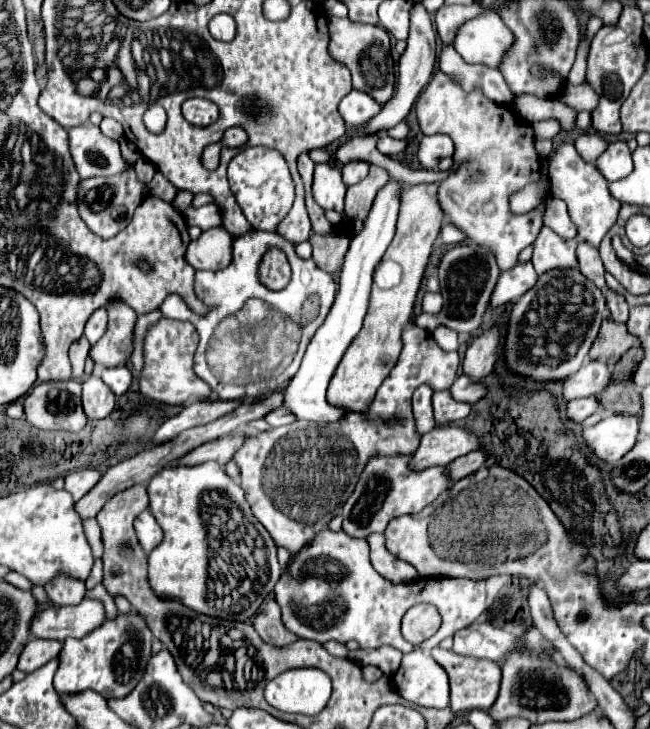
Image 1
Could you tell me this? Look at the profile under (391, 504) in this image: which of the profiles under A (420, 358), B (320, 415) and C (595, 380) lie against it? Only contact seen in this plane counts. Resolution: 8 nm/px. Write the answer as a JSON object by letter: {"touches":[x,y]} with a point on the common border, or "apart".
{"A":{"touches":[364,468]},"B":"apart","C":"apart"}

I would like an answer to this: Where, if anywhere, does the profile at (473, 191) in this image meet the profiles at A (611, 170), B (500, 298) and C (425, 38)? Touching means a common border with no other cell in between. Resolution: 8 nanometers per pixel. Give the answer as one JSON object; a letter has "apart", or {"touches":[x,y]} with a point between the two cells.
{"A":"apart","B":{"touches":[508,269]},"C":{"touches":[423,90]}}

